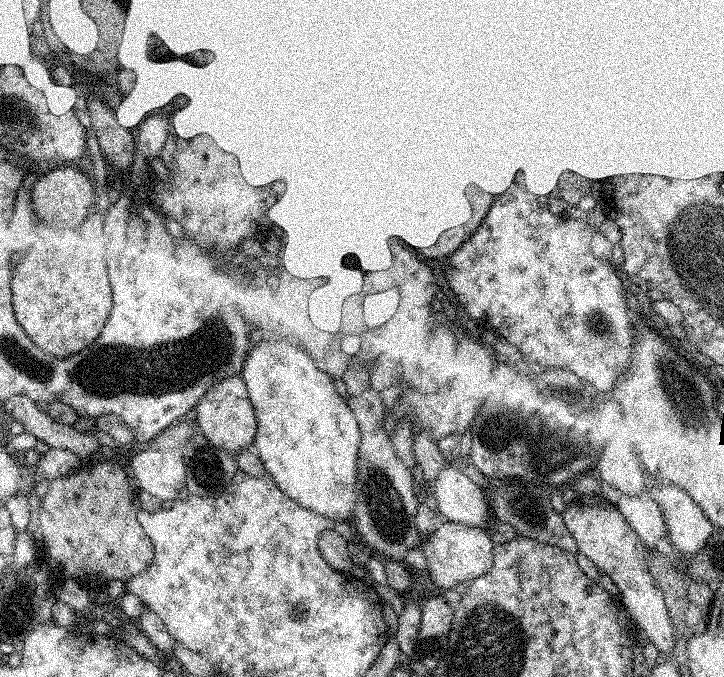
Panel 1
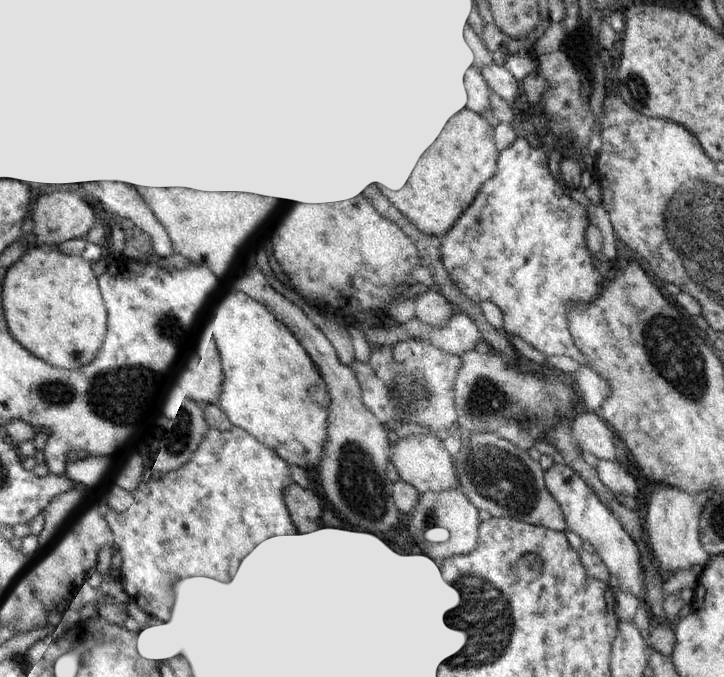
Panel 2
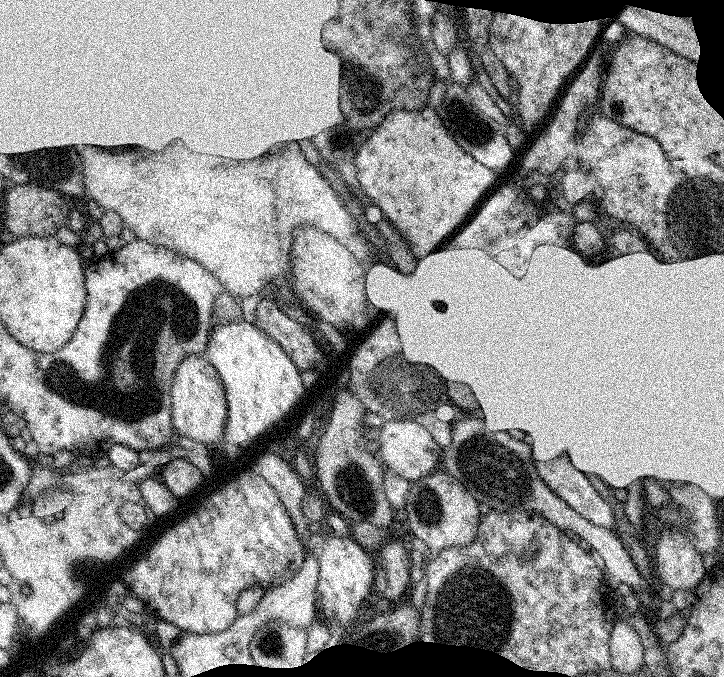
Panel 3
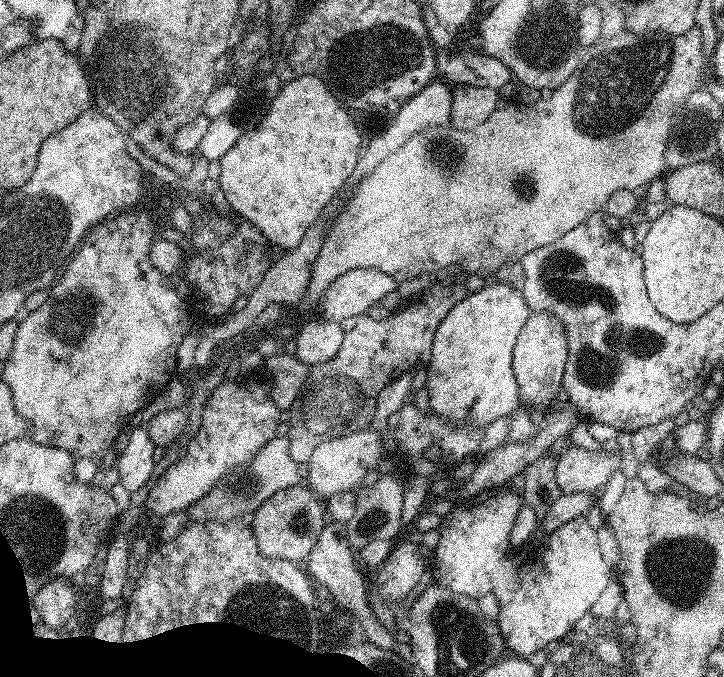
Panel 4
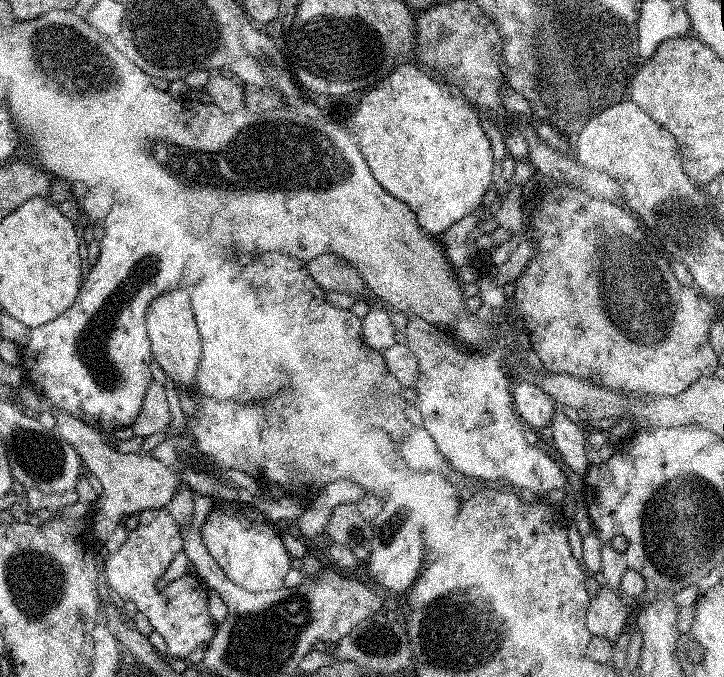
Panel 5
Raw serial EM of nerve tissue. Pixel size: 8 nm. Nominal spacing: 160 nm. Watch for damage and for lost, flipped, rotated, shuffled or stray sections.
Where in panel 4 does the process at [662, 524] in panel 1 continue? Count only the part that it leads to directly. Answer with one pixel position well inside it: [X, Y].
[134, 467]

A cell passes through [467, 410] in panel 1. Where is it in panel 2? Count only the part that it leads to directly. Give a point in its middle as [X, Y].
[412, 382]

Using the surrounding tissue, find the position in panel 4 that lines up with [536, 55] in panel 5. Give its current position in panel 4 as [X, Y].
[180, 62]

